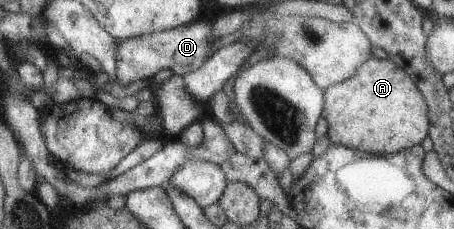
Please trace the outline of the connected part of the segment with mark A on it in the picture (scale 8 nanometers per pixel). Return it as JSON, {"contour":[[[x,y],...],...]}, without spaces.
{"contour":[[[372,55],[358,67],[353,77],[330,85],[325,90],[324,98],[325,105],[321,116],[328,123],[327,135],[333,145],[343,145],[372,154],[391,155],[421,144],[428,135],[429,108],[425,97],[421,95],[412,77],[391,60]]]}

